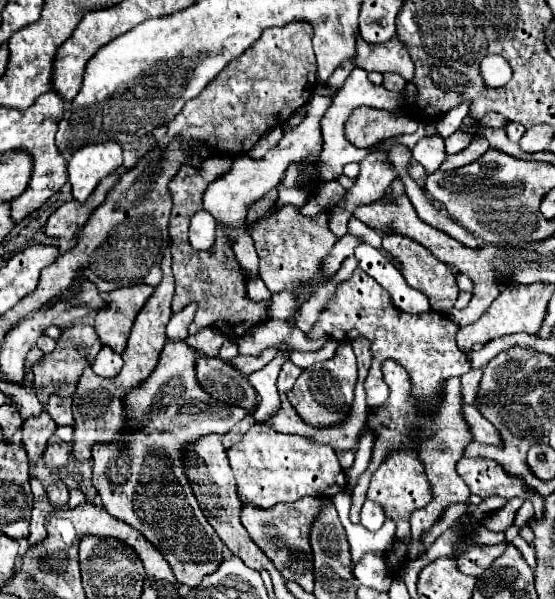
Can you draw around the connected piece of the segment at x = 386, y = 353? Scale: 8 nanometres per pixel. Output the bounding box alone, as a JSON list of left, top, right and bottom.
[308,269,472,409]

